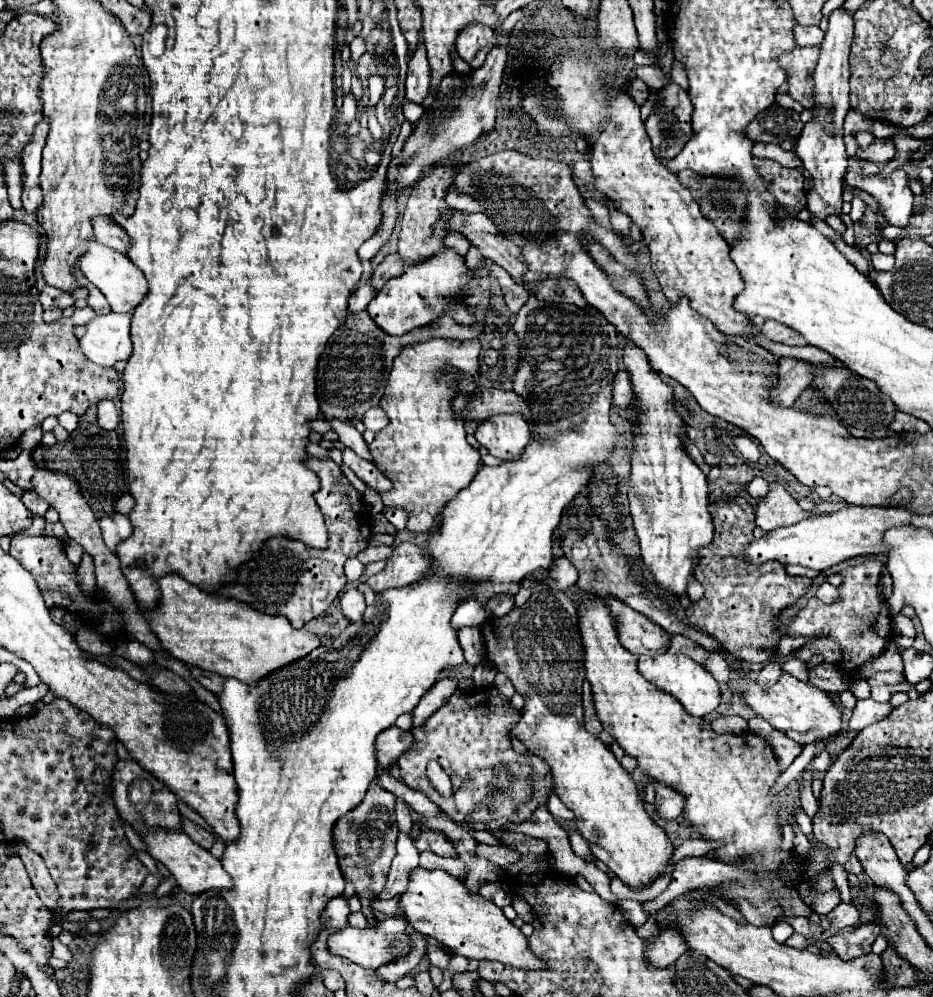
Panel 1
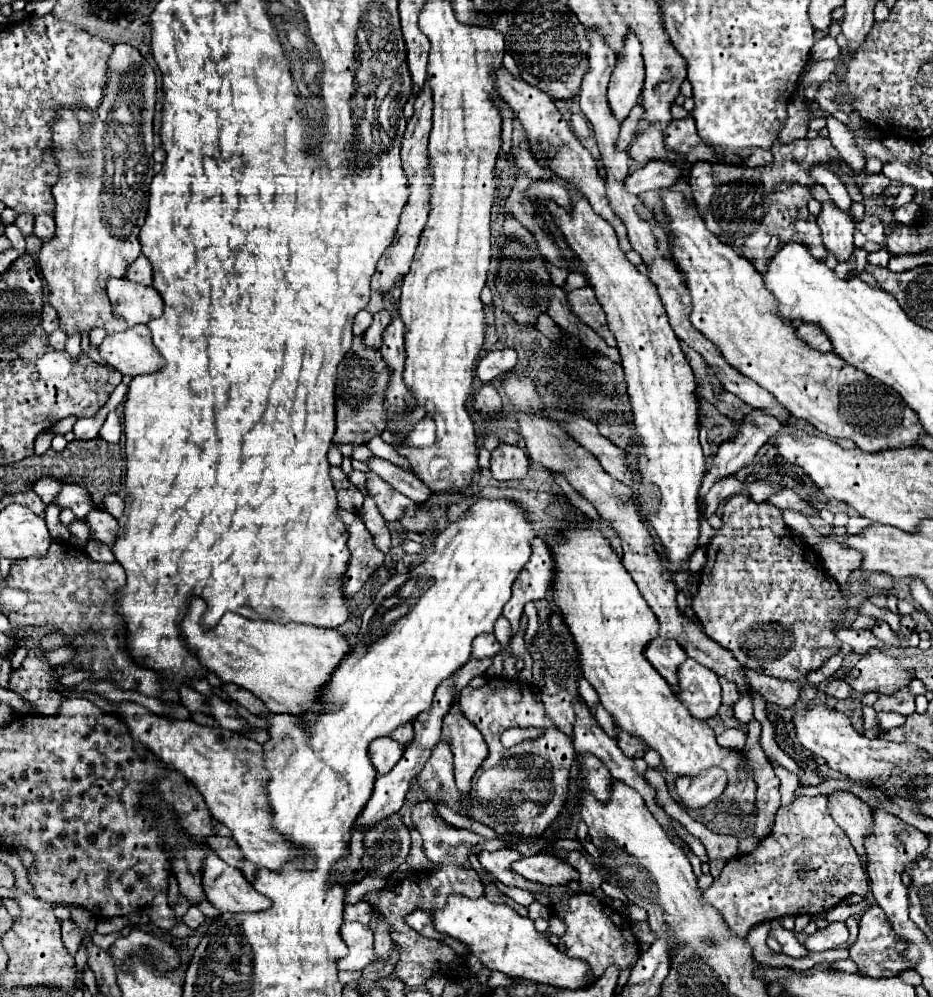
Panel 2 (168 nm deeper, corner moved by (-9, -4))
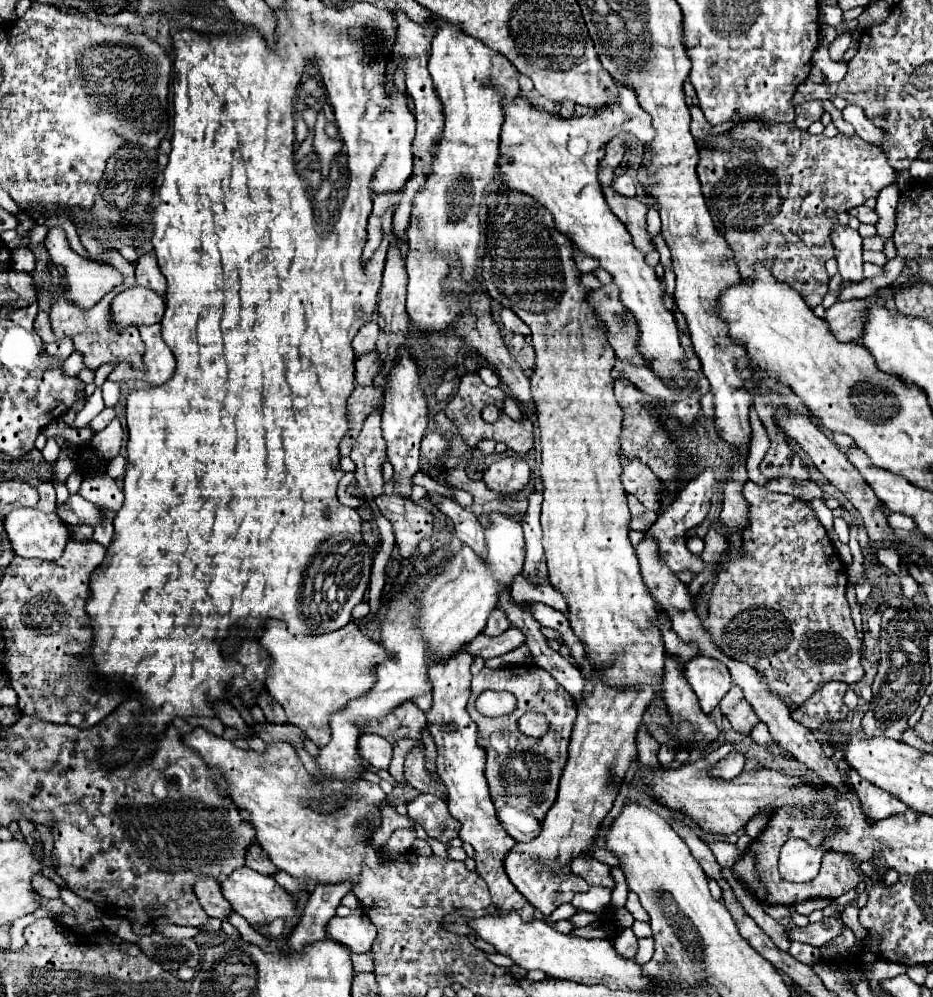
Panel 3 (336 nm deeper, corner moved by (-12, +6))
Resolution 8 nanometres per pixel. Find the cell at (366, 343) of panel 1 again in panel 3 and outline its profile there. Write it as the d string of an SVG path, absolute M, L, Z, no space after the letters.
M355 385L353 393L347 399L347 421L349 421L349 431L339 443L341 455L349 455L351 443L355 443L355 435L359 435L365 419L381 407L383 391L379 391L377 385Z

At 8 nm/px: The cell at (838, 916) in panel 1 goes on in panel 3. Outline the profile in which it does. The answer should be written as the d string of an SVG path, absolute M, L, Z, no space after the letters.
M823 917L819 923L809 923L807 927L795 927L789 933L791 941L801 941L801 943L811 943L815 947L825 945L827 941L835 939L843 931L843 921L835 917Z

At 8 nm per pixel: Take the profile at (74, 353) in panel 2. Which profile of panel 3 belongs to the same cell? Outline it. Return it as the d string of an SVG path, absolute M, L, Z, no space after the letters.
M75 351L64 361L63 372L69 376L77 376L84 367L83 356Z

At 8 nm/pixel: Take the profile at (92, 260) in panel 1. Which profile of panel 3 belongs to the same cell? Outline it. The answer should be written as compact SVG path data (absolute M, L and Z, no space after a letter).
M141 285L119 293L111 305L111 315L121 327L159 323L165 313L165 299L153 289Z

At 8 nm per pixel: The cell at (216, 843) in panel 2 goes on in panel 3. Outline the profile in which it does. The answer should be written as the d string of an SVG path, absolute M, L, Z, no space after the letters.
M251 843L249 847L247 847L247 855L245 855L245 865L247 867L251 867L251 869L255 869L255 871L259 871L259 873L267 873L267 875L273 875L277 869L275 869L275 865L265 857L265 853L263 853L263 849L259 847L259 843Z

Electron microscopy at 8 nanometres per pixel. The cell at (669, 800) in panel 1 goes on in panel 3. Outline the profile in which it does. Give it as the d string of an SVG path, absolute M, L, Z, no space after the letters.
M733 751L727 757L723 757L721 761L717 761L715 765L711 765L707 769L707 773L713 777L721 777L721 779L733 779L743 771L743 763L745 763L745 757L741 753Z

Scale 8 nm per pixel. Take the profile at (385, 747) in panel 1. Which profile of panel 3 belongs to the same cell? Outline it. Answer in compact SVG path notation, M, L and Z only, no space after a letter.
M363 733L359 737L359 753L367 763L377 769L387 769L393 757L393 745L375 733Z

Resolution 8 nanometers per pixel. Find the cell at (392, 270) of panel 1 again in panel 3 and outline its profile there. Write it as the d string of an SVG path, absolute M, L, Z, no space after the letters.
M371 351L369 355L361 355L355 361L355 381L357 383L371 383L371 379L375 379L375 375L381 371L381 361L379 361L379 353Z

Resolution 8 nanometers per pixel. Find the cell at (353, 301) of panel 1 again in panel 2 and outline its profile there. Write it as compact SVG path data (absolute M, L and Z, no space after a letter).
M368 311L358 313L356 319L354 319L354 335L360 335L362 337L370 325L372 325L372 315Z

